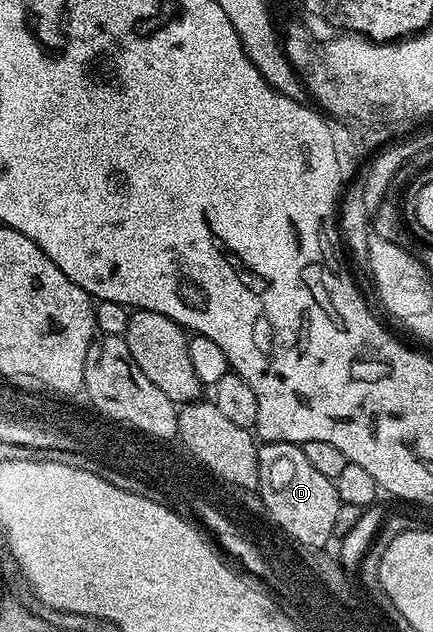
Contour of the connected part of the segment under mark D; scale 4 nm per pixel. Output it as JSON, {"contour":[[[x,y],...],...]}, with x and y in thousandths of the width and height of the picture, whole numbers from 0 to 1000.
{"contour":[[[605,701],[594,710],[594,729],[598,763],[591,774],[612,790],[617,807],[640,816],[640,823],[649,823],[649,829],[658,829],[677,848],[727,862],[737,870],[748,869],[771,853],[774,820],[790,796],[776,764],[746,756],[746,750],[737,750],[737,744],[709,731],[709,718],[700,718],[695,707],[681,703]]]}

